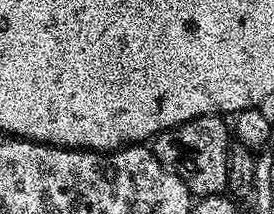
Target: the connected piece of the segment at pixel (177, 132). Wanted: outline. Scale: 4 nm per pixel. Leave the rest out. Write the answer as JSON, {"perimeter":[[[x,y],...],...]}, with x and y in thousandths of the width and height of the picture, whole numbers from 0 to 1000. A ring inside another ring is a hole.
{"perimeter":[[[755,537],[719,547],[697,565],[679,565],[668,584],[646,584],[624,603],[606,603],[555,659],[555,710],[599,785],[628,818],[642,818],[693,883],[712,925],[777,921],[828,897],[825,879],[825,729],[839,720],[847,673],[847,621],[807,542]]]}

